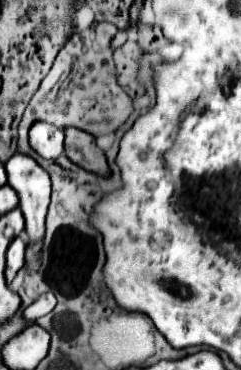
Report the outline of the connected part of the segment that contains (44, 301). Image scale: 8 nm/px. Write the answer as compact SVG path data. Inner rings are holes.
M43 293L37 301L33 301L29 307L25 307L23 319L27 321L27 325L31 325L31 323L35 323L39 317L47 315L49 311L53 311L55 303L57 303L57 299L55 299L53 293Z

